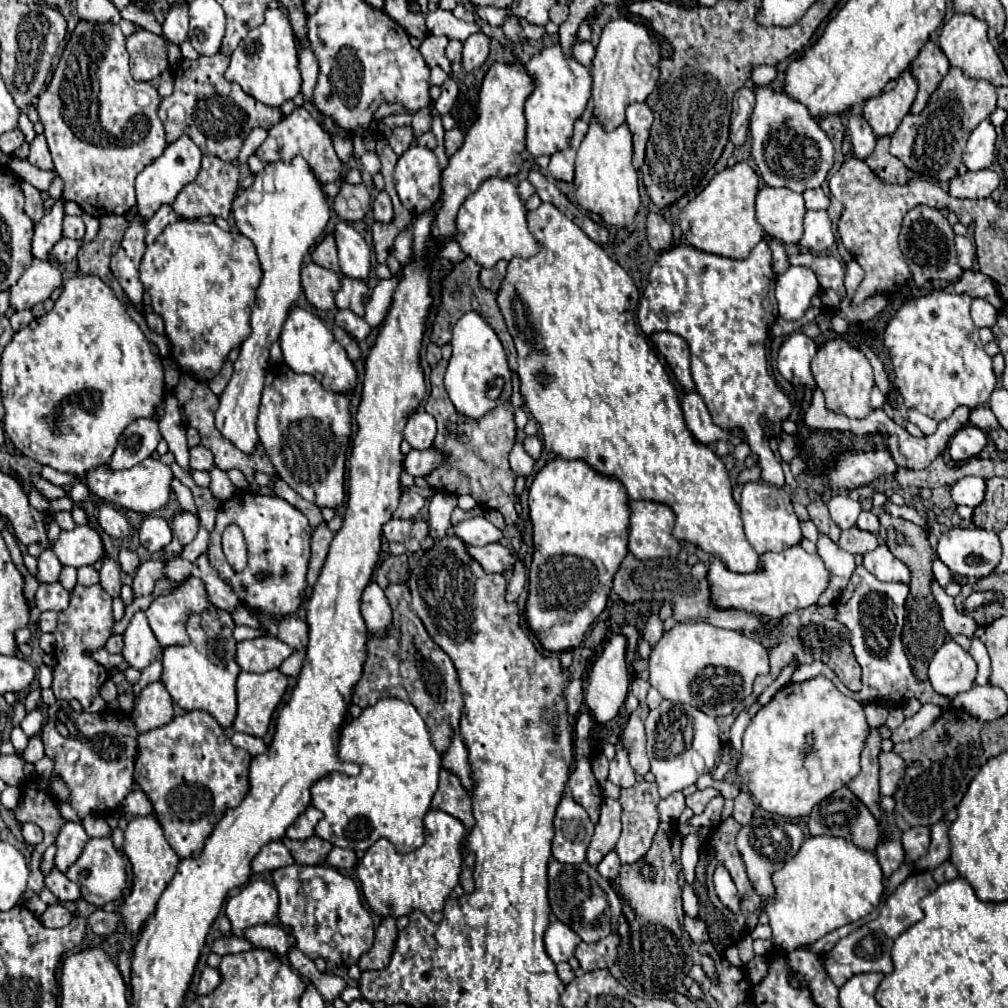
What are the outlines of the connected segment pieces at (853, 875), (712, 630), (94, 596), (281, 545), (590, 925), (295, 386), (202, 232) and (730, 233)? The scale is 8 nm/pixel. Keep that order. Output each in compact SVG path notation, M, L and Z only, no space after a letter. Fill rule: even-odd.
M811 836L803 842L801 850L777 872L773 872L773 884L775 894L765 900L765 912L769 916L769 926L773 930L773 946L783 952L793 952L803 946L813 946L819 938L829 934L831 930L837 930L841 926L847 926L851 922L857 922L859 918L871 914L881 898L883 892L883 872L877 864L877 858L873 852L865 852L857 848L853 842L835 838L835 836Z
M675 622L661 640L651 646L649 682L665 700L687 702L705 714L727 716L733 702L751 694L753 680L769 672L767 650L741 632L711 626L707 622Z
M75 586L71 592L71 604L59 612L59 626L55 630L55 658L57 668L53 670L53 692L59 700L79 700L83 708L89 708L95 696L99 696L101 684L107 680L107 670L93 658L85 656L85 650L105 646L113 628L113 598L99 586Z
M239 490L233 498L229 498L219 506L215 530L211 532L209 558L217 568L219 576L235 588L239 598L251 610L269 614L293 614L303 602L305 574L309 564L309 544L311 544L311 528L307 516L301 510L297 510L279 496L263 496ZM231 524L237 524L245 536L247 568L243 572L233 572L221 550L221 534ZM257 572L267 572L271 574L271 578L263 582L255 580Z
M555 858L549 860L549 904L551 912L565 924L579 934L583 942L599 942L607 938L613 928L617 926L617 920L621 918L621 900L611 888L609 880L603 878L593 866L587 862L583 864L563 864Z
M277 362L273 370L267 372L257 416L257 434L279 478L285 480L297 494L309 502L315 502L319 508L337 508L345 500L345 454L351 436L351 412L347 394L325 390L309 374L295 374L287 364Z
M177 220L147 246L141 282L151 294L153 310L165 322L173 364L191 378L207 382L219 374L231 352L231 336L245 336L261 268L255 246L239 232L225 232L215 222Z
M737 162L731 168L719 172L709 186L691 200L681 212L681 230L685 242L697 250L727 256L747 258L749 252L763 240L763 228L755 218L755 196L759 190L759 176L747 162Z

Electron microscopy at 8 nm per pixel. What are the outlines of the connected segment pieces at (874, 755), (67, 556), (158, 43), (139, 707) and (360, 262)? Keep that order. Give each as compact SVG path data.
M869 728L863 752L861 752L861 772L847 784L847 788L873 812L875 818L881 818L877 806L879 800L879 752L881 752L881 734L879 728Z
M89 524L75 526L73 530L61 530L53 550L61 564L73 568L95 564L97 560L105 558L103 540Z
M137 30L127 38L127 52L131 56L131 76L141 82L157 78L169 68L167 42L147 30Z
M151 682L147 684L139 698L135 700L133 710L133 722L137 732L147 732L151 728L163 726L173 718L173 700L163 686L163 682Z
M339 222L335 226L335 240L339 250L341 272L347 278L367 280L371 270L371 248L363 240L363 236L347 222Z

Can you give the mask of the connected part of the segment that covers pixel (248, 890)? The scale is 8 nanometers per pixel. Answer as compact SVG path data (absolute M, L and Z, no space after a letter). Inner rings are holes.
M251 880L241 888L237 896L231 896L225 906L225 914L231 920L233 934L243 936L243 930L257 924L269 924L275 920L279 908L279 896L271 882Z

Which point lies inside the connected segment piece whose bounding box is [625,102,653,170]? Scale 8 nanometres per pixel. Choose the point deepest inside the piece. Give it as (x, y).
(639, 117)

